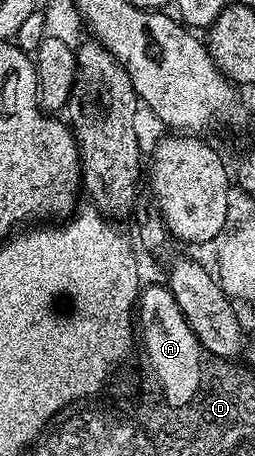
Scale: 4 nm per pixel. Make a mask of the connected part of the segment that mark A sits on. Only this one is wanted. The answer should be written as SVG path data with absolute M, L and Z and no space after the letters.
M145 284L141 288L138 304L134 310L134 325L138 330L138 341L147 345L149 361L154 363L170 401L174 403L186 401L196 387L198 335L190 331L190 323L186 323L184 312L178 307L167 284Z

